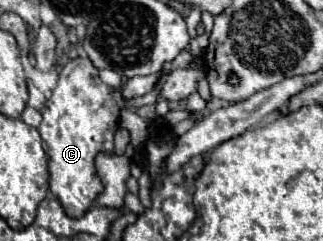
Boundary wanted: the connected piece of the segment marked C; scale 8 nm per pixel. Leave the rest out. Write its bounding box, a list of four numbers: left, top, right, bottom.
[38,56,120,218]

